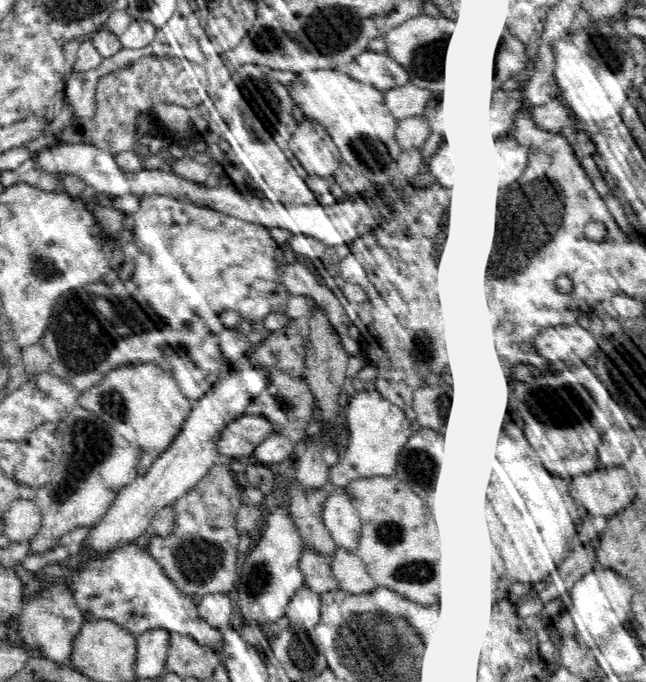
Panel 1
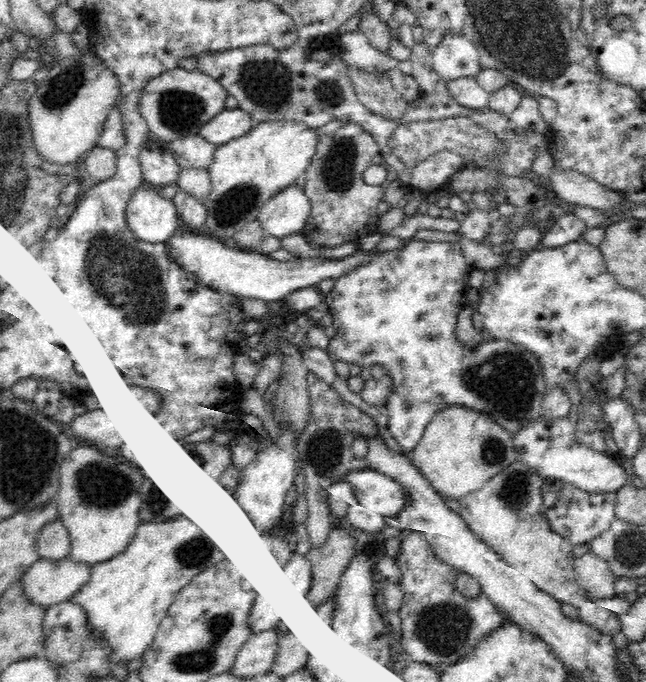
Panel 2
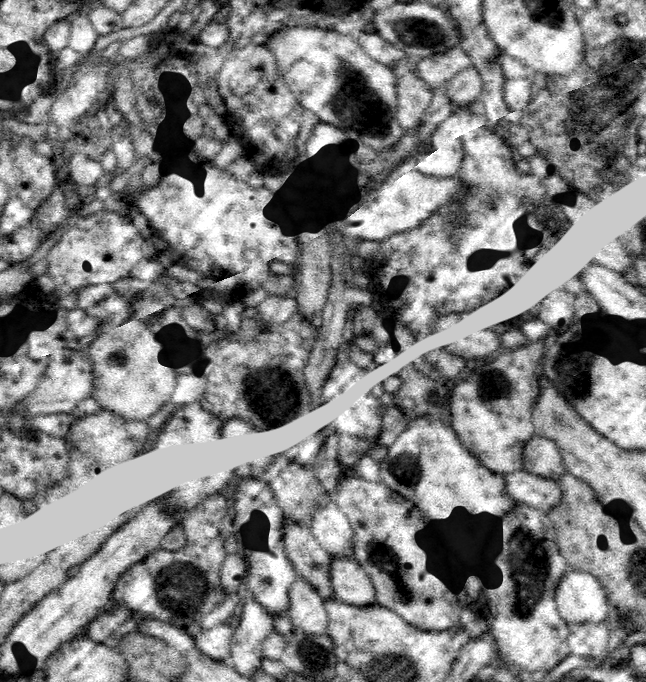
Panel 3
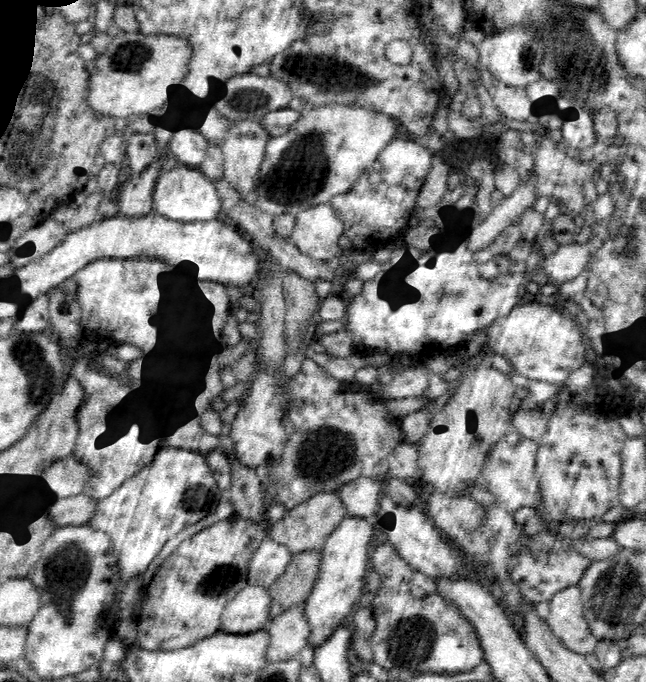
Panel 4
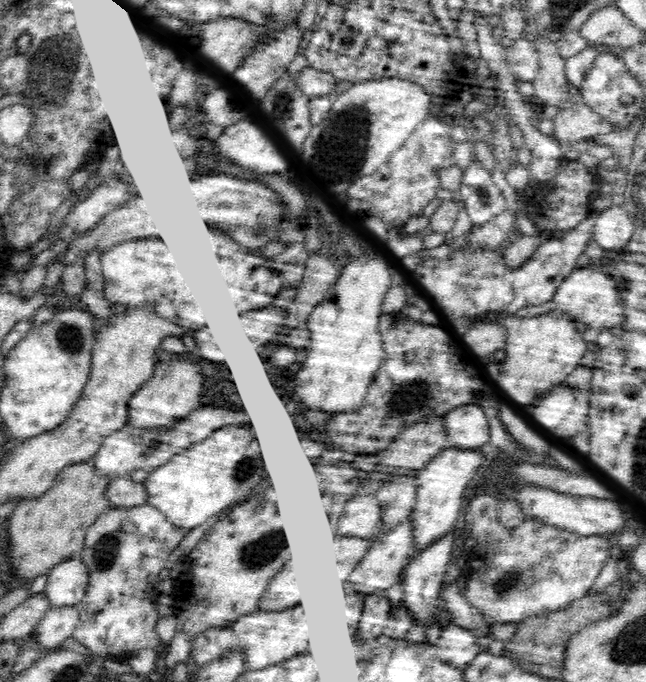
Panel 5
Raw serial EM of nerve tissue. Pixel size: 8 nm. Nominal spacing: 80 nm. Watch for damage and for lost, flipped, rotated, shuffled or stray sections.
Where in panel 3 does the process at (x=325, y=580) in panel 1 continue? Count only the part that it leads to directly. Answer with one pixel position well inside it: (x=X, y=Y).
(x=310, y=561)

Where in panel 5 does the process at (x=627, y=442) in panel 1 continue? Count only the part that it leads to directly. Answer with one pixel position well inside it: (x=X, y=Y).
(x=131, y=448)

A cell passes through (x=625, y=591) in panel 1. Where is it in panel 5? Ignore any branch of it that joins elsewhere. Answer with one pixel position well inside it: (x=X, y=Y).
(x=67, y=586)

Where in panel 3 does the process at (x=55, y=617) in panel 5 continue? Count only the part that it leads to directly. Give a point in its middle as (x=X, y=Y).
(x=589, y=641)

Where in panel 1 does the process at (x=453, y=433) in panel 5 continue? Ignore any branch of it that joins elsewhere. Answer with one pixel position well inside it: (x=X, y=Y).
(x=276, y=447)

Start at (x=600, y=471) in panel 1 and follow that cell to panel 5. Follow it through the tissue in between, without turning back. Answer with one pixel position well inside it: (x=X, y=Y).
(x=122, y=493)

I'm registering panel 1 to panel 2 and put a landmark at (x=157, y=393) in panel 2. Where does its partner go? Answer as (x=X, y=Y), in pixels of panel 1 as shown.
(x=521, y=328)

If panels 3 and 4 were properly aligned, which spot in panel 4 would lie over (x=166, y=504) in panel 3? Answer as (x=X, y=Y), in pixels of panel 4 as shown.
(x=435, y=552)

